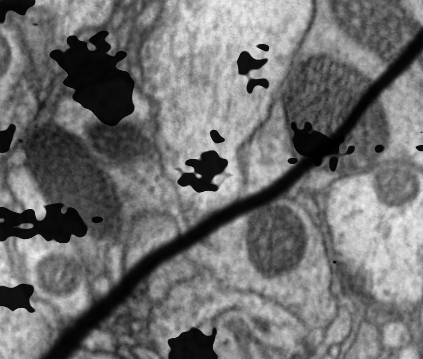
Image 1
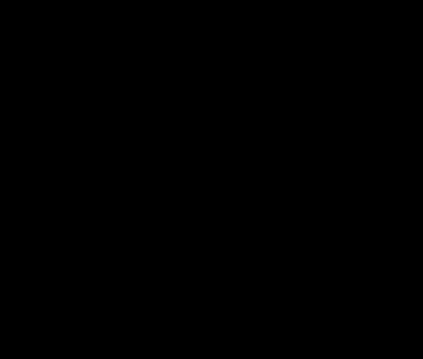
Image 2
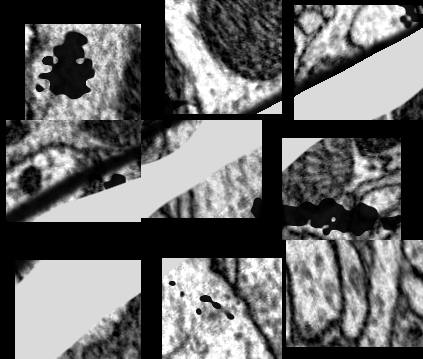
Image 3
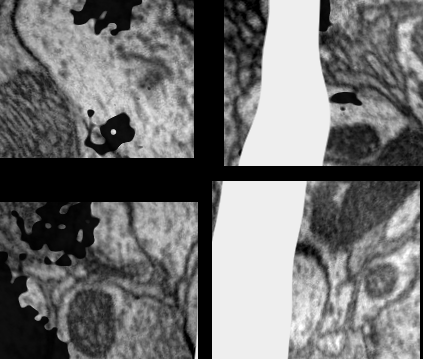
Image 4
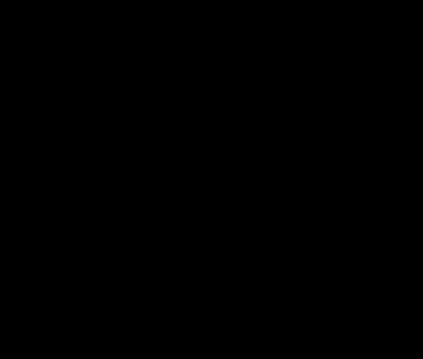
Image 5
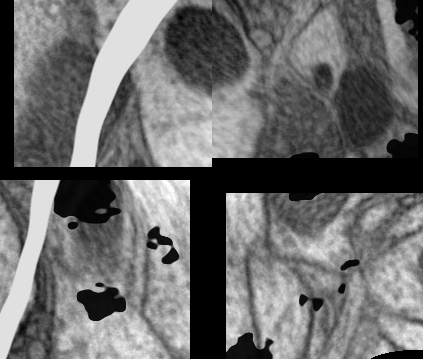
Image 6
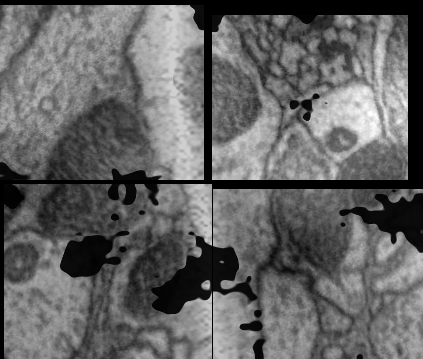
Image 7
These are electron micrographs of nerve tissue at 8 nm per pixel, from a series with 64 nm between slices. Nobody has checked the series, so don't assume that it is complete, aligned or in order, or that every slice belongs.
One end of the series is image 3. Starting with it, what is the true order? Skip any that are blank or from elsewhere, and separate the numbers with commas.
3, 6, 7, 4, 1

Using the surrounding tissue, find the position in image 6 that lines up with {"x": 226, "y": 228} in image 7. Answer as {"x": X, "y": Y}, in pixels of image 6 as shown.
{"x": 177, "y": 196}

